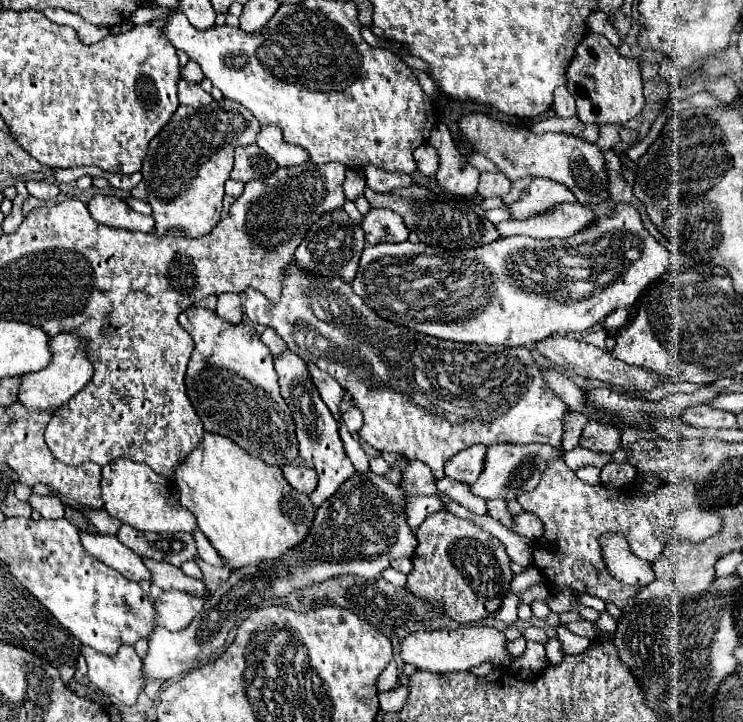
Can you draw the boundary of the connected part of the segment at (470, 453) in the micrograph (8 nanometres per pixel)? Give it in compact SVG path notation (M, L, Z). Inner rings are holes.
M471 445L459 453L455 453L451 459L447 459L445 475L449 479L455 479L459 483L475 483L485 461L485 445Z

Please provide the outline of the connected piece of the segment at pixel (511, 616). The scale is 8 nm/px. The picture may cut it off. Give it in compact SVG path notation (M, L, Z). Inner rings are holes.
M509 591L507 597L503 599L503 605L501 605L499 613L493 613L493 617L495 617L495 619L501 619L501 621L505 621L505 623L517 621L517 607L519 607L519 603L521 603L519 593L517 593L517 591Z

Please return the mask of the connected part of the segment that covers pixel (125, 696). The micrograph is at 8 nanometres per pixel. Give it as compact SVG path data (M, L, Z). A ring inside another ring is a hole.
M81 645L81 655L87 661L89 681L123 705L133 705L145 687L141 675L141 657L131 645L121 645L119 653L103 655Z

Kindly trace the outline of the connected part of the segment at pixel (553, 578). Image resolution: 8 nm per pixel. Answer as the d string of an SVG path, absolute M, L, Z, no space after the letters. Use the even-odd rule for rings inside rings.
M563 457L551 459L539 485L533 491L519 495L517 501L527 513L537 515L545 525L543 537L535 541L533 563L543 571L547 583L553 587L571 587L577 593L597 595L603 601L613 601L617 607L625 607L625 603L635 597L639 589L627 587L609 575L599 551L599 537L603 533L625 533L631 551L637 557L653 563L669 539L665 535L667 525L673 527L675 537L683 541L705 541L707 537L721 531L721 517L701 509L695 503L695 485L691 481L685 481L677 489L665 485L647 497L635 497L627 487L613 489L583 483L565 465Z

